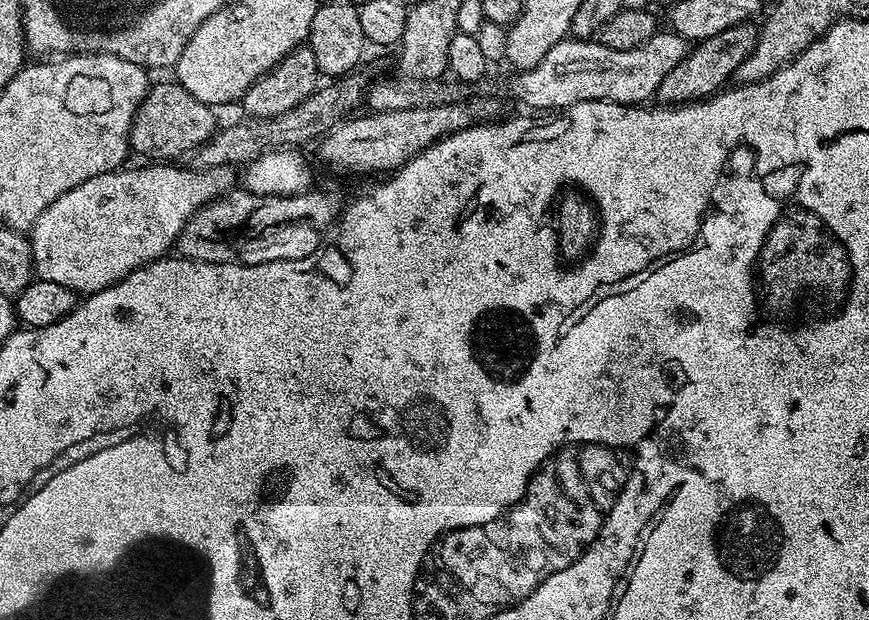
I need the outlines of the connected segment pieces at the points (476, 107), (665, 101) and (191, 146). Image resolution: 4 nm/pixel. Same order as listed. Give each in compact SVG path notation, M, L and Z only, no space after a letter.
M476 96L473 100L456 100L453 104L428 104L425 108L413 106L410 108L399 108L389 112L369 111L368 116L353 115L345 118L324 133L320 144L320 160L328 168L336 172L380 172L376 174L388 174L397 168L401 168L410 158L414 158L422 150L429 148L434 142L438 142L443 136L454 134L463 128L473 128L481 122L492 122L497 119L500 112L500 104L491 100L488 96Z
M752 22L730 26L730 30L722 30L722 34L714 34L689 47L686 58L682 58L682 62L678 62L678 66L674 66L674 70L670 70L666 78L662 78L654 97L655 103L660 106L675 106L716 95L754 50L757 31L757 25Z
M178 82L172 84L153 83L148 95L136 110L136 117L128 135L133 153L148 156L152 162L176 162L179 156L195 153L197 148L212 137L218 127L216 116L209 105L198 102L194 94L187 92Z

